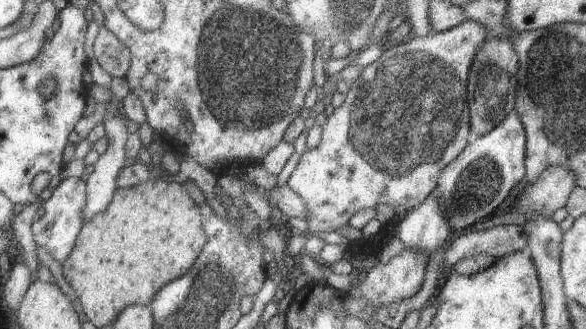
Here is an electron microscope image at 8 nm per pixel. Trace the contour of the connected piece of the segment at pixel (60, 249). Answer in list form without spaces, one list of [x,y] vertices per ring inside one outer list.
[[[83,177],[63,179],[52,192],[51,198],[44,200],[36,210],[32,222],[32,234],[37,247],[46,248],[64,266],[72,255],[84,227],[85,200],[88,198],[88,184]]]

